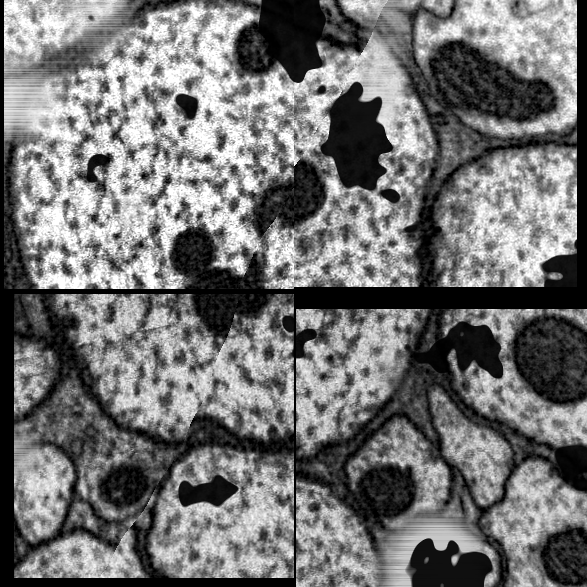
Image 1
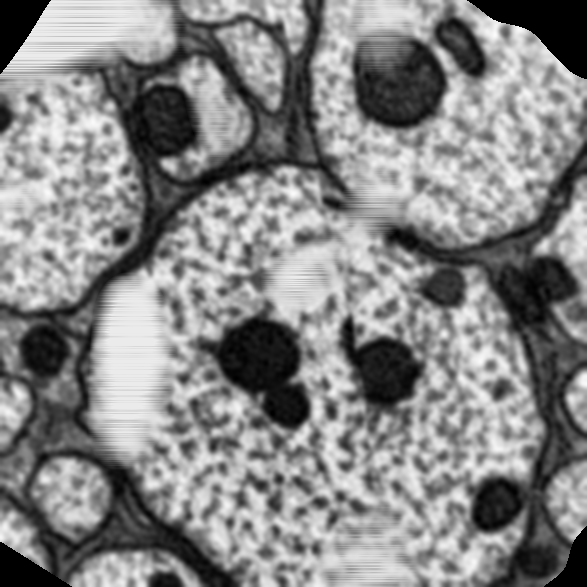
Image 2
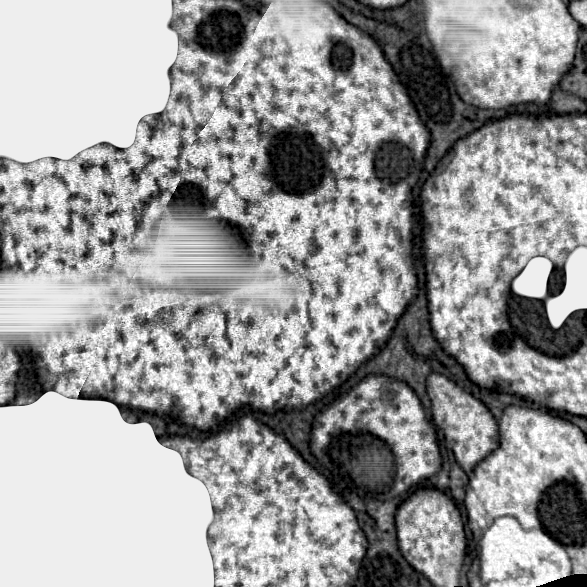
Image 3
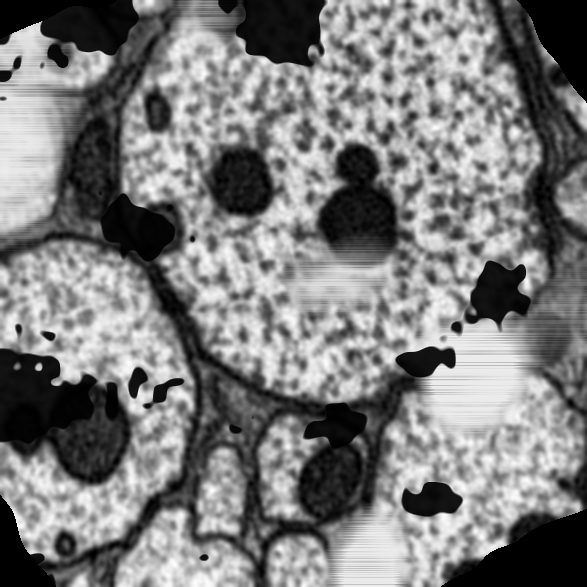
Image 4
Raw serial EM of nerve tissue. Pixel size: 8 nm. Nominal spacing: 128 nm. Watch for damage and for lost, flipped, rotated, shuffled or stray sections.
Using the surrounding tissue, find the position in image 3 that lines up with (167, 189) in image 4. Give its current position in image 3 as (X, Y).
(363, 126)

